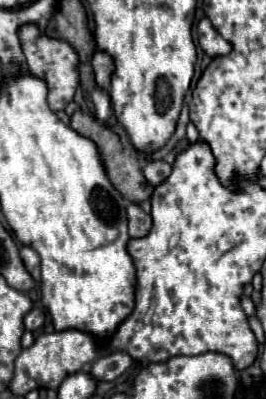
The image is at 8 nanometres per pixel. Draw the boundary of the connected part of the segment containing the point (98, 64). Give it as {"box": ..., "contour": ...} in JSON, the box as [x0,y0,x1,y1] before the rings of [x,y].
{"box":[91,51,113,89],"contour":[[[95,51],[93,53],[93,59],[91,59],[91,65],[93,65],[93,73],[95,73],[95,81],[101,89],[109,89],[109,81],[111,81],[111,73],[113,73],[113,59],[103,53],[103,51]]]}

